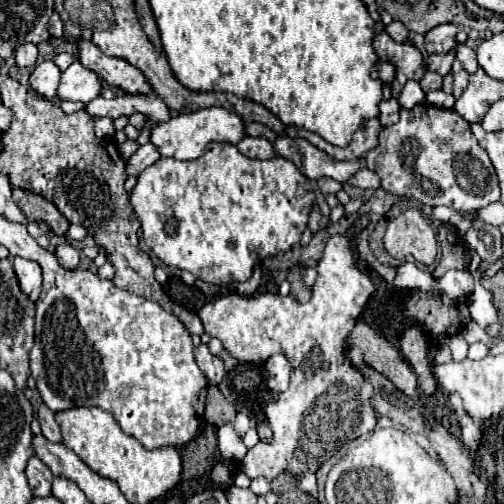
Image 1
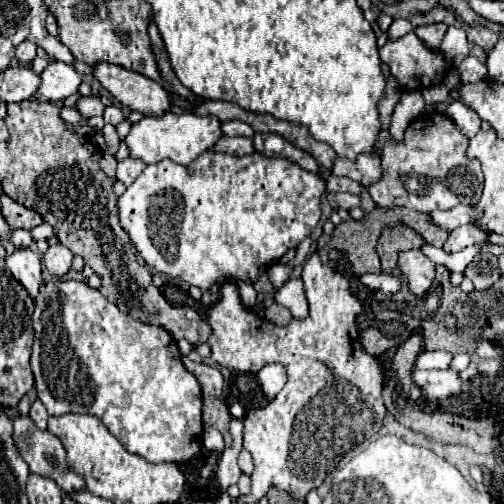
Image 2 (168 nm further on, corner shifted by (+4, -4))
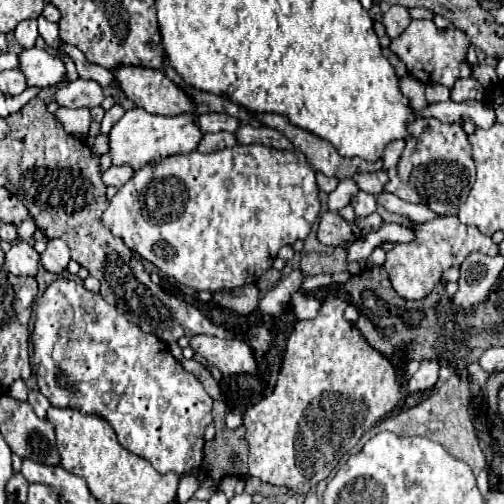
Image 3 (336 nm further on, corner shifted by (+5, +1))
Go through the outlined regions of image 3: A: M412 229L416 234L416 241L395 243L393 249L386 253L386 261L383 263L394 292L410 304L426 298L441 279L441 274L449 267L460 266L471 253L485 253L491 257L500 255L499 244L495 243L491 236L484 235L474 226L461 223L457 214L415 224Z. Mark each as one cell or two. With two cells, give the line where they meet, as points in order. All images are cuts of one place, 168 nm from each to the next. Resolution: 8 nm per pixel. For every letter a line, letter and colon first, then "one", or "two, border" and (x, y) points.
A: one

